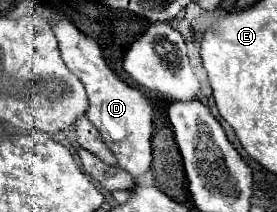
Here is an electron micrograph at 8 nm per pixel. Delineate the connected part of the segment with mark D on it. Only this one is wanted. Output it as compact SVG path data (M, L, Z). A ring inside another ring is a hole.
M64 19L52 21L52 29L60 43L64 63L86 87L86 95L88 95L88 103L90 103L88 119L100 131L104 143L114 153L118 165L122 169L126 169L132 177L144 175L146 171L150 171L150 165L152 165L150 139L152 139L152 131L154 131L154 125L152 125L154 109L152 109L148 97L142 91L120 81L112 73L112 69L106 65L98 43L92 37L80 33L70 21L64 21Z

